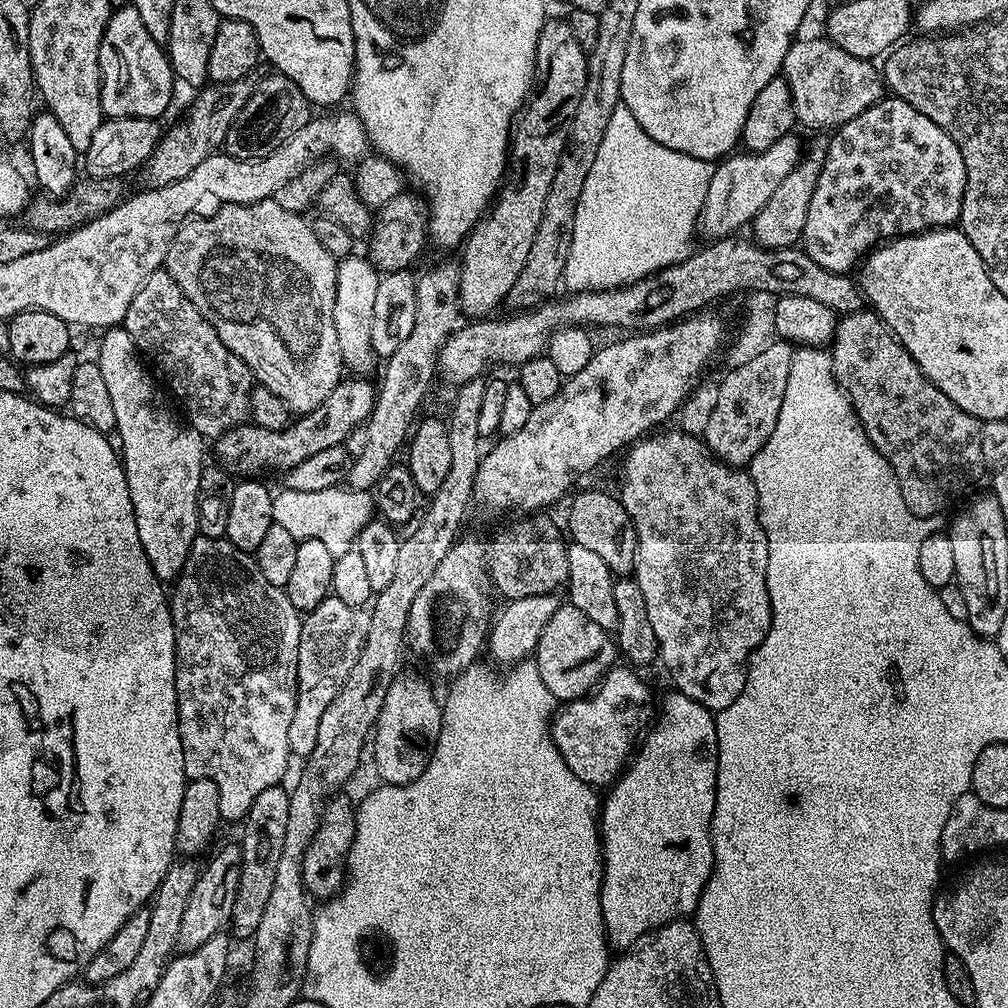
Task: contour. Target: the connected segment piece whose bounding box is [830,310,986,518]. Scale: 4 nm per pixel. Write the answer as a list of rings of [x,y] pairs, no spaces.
[[[875,311],[841,315],[836,321],[836,335],[830,341],[830,351],[834,378],[847,394],[870,442],[884,455],[886,462],[890,462],[898,478],[898,490],[902,490],[902,498],[912,515],[921,518],[940,516],[943,508],[950,507],[960,492],[966,491],[986,471],[980,441],[981,421],[954,406],[954,402],[922,374],[918,362],[914,362],[908,351],[893,338],[892,331],[880,321]]]

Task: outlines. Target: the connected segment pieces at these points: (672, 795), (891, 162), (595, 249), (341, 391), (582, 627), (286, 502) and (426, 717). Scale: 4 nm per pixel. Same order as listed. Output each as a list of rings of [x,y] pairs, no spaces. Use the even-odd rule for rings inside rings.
[[[669,690],[656,725],[645,740],[643,737],[639,741],[624,771],[607,789],[608,797],[603,797],[600,809],[600,847],[604,857],[600,905],[604,931],[613,949],[631,949],[641,937],[661,924],[695,913],[714,866],[712,819],[717,778],[718,730],[713,709],[694,702],[694,698],[686,694]]]
[[[881,98],[877,104],[862,110],[858,118],[850,118],[850,122],[840,125],[833,136],[836,137],[828,140],[826,162],[822,162],[822,174],[818,174],[810,210],[806,210],[802,237],[804,252],[814,258],[818,266],[848,274],[881,242],[929,228],[946,228],[959,221],[962,194],[966,190],[966,162],[962,162],[962,150],[958,150],[954,138],[950,138],[942,126],[914,110],[910,102]]]
[[[619,104],[614,114],[610,114],[594,166],[590,166],[590,174],[586,174],[586,186],[582,186],[582,198],[578,198],[574,238],[570,241],[570,254],[566,254],[563,287],[568,287],[569,293],[620,288],[692,255],[692,235],[698,232],[713,167],[713,161],[687,156],[654,142],[654,138],[638,126],[638,118],[630,114],[628,107]]]
[[[344,378],[338,386],[312,412],[305,412],[293,419],[288,427],[278,430],[266,430],[251,422],[236,425],[235,428],[215,437],[216,456],[220,467],[240,478],[256,478],[259,472],[277,472],[283,474],[304,462],[313,454],[319,454],[330,446],[343,444],[345,438],[371,417],[376,409],[378,396],[376,388],[368,378]]]
[[[571,602],[561,603],[560,608],[554,612],[554,618],[546,622],[546,630],[542,630],[534,653],[538,674],[542,674],[546,690],[550,690],[558,702],[577,700],[588,695],[617,660],[615,639],[591,618],[586,618],[586,614],[582,614],[582,610],[578,610],[578,606]]]
[[[344,486],[317,492],[284,488],[273,495],[272,505],[272,519],[275,524],[283,526],[289,534],[294,534],[298,542],[318,538],[318,542],[325,544],[335,557],[353,551],[356,535],[374,518],[373,493],[368,490],[349,490]]]
[[[397,675],[386,692],[386,699],[379,718],[376,719],[376,727],[372,735],[372,756],[379,779],[368,778],[358,770],[344,783],[342,789],[351,805],[361,804],[383,784],[404,785],[421,776],[429,764],[433,754],[433,748],[437,744],[438,734],[441,733],[441,714],[443,707],[439,699],[434,699],[434,694],[428,683],[418,676]]]

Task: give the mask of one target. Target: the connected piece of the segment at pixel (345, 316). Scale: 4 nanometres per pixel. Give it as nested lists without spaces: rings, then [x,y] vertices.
[[[363,255],[343,257],[336,266],[336,289],[334,290],[334,330],[338,333],[340,358],[345,369],[352,374],[368,374],[378,363],[372,351],[370,329],[374,327],[374,301],[378,295],[381,273]]]

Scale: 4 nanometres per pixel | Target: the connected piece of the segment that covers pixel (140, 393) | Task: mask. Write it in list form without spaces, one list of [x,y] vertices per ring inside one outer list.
[[[124,327],[109,328],[101,336],[104,337],[100,340],[98,363],[114,405],[116,430],[122,434],[120,455],[126,486],[130,486],[130,502],[134,502],[138,538],[157,578],[172,582],[186,564],[191,544],[200,530],[196,495],[198,478],[206,463],[206,440],[181,419],[175,407],[168,405],[169,397],[162,391],[157,377],[144,369],[145,357]]]

